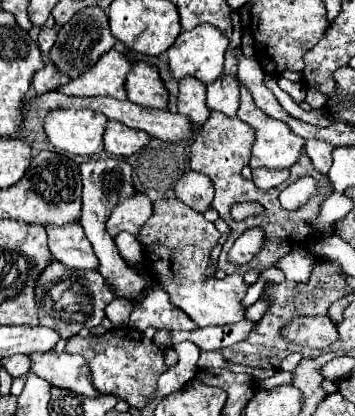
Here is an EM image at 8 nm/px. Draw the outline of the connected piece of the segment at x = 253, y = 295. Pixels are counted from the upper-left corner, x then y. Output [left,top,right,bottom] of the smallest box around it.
[243,278,265,308]

